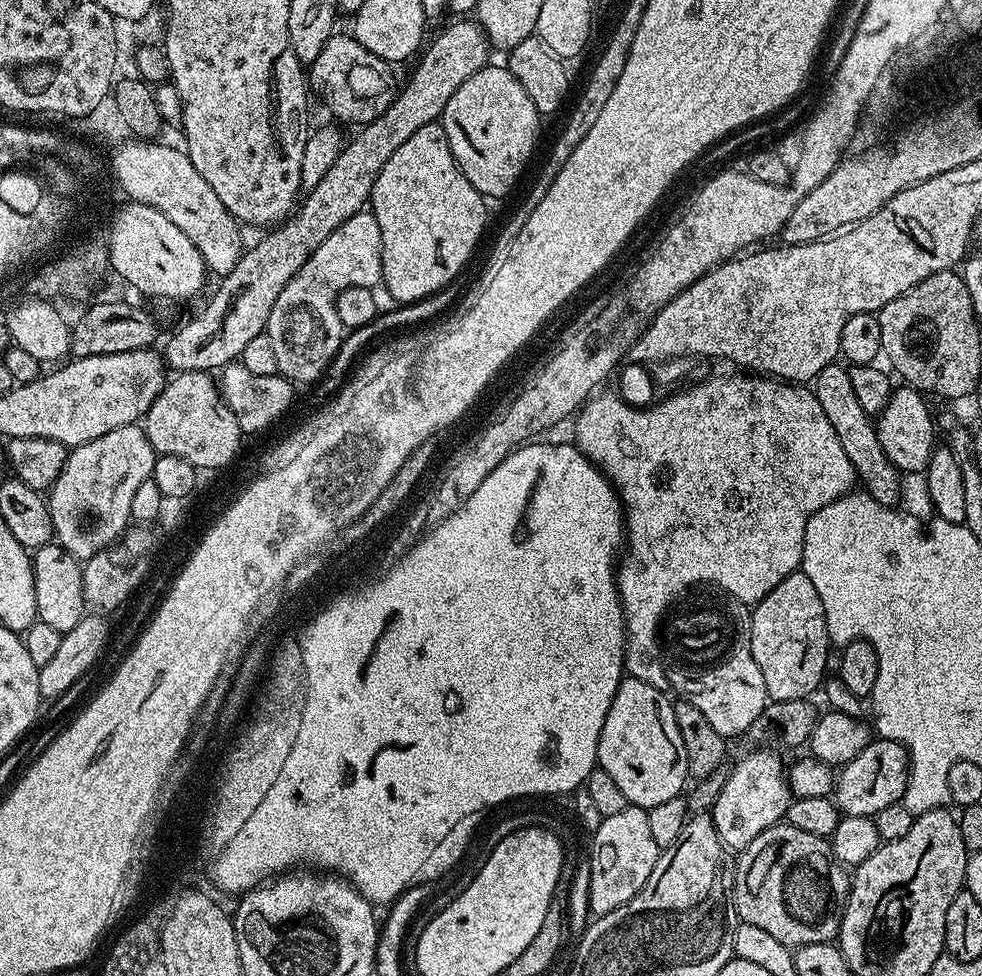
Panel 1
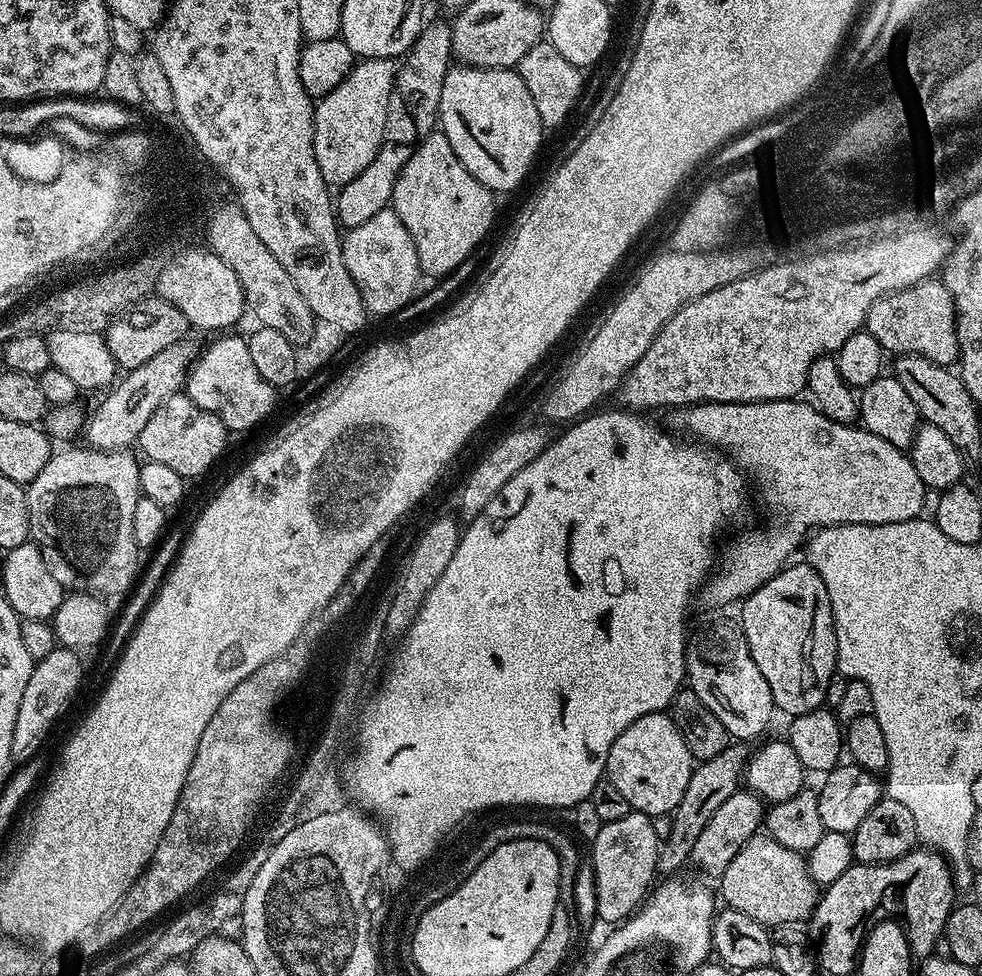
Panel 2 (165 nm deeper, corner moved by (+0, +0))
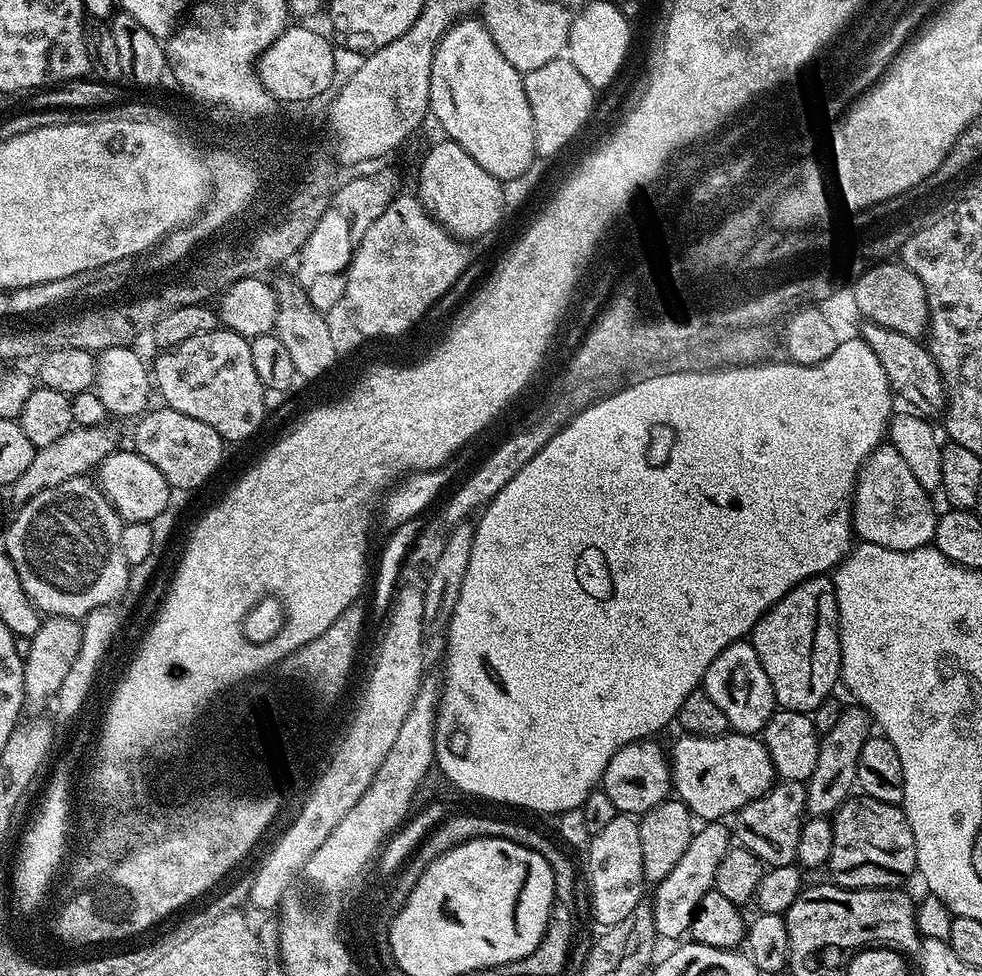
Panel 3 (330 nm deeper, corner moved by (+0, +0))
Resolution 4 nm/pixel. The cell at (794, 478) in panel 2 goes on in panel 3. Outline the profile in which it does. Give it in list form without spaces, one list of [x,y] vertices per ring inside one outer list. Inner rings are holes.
[[[887,442],[880,445],[868,456],[868,461],[860,469],[856,480],[856,494],[852,501],[852,526],[855,535],[863,543],[886,546],[890,550],[914,550],[929,547],[936,538],[936,521],[938,512],[932,509],[933,497],[922,486],[918,486],[918,478],[914,478],[910,466],[906,466],[902,454],[894,450]]]

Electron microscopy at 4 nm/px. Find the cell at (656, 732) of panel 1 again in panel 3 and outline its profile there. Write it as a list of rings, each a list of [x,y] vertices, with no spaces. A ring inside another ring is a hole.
[[[655,739],[635,740],[622,746],[604,771],[602,791],[614,802],[617,813],[643,814],[669,799],[673,791],[672,766],[669,757],[656,745]]]

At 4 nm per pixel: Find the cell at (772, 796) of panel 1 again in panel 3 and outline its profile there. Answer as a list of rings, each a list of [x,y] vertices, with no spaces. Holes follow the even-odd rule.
[[[708,822],[701,827],[704,828],[701,832],[700,829],[693,831],[690,846],[686,846],[686,854],[682,854],[678,866],[674,866],[674,870],[670,870],[670,874],[655,885],[656,893],[650,896],[650,903],[656,935],[661,941],[679,941],[687,937],[698,902],[702,902],[704,895],[715,889],[716,871],[730,847],[730,828],[726,825],[724,822]]]

